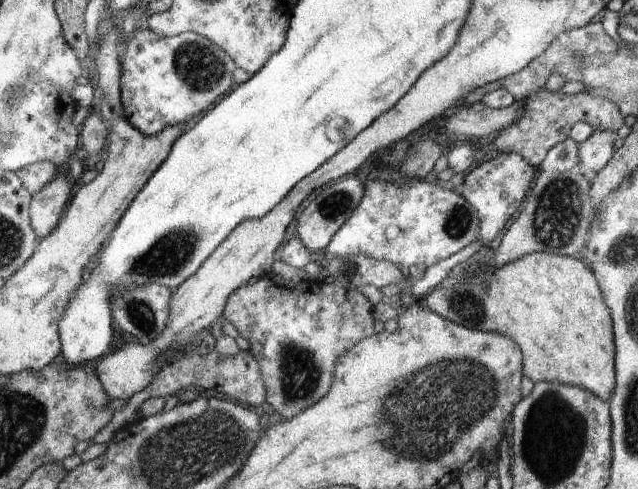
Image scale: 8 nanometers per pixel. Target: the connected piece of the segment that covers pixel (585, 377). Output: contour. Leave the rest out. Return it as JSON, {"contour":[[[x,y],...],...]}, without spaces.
{"contour":[[[549,251],[525,255],[495,271],[491,271],[491,265],[493,258],[486,261],[486,269],[473,279],[467,279],[448,289],[436,287],[422,297],[420,303],[433,313],[458,325],[509,337],[513,343],[517,343],[518,348],[521,347],[522,373],[533,383],[548,381],[569,387],[581,387],[603,403],[609,403],[617,383],[613,317],[589,266],[577,258],[551,255]]]}

